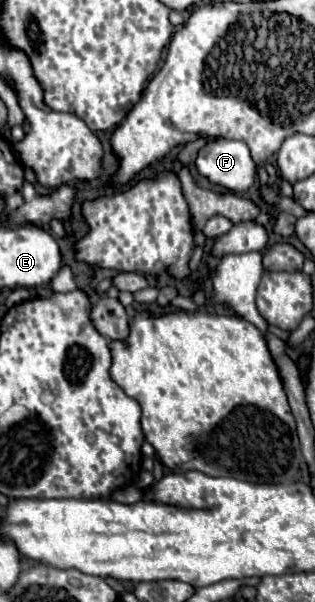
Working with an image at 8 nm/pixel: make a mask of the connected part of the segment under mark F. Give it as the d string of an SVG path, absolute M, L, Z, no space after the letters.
M215 139L199 151L195 165L211 183L231 191L247 191L255 183L255 163L245 141Z

